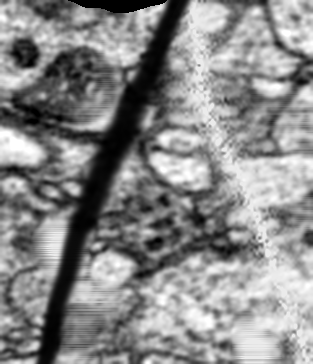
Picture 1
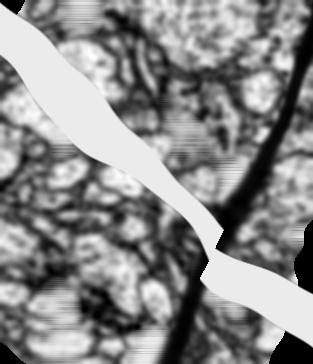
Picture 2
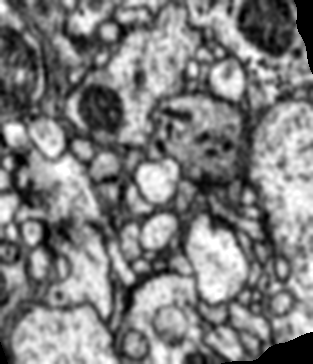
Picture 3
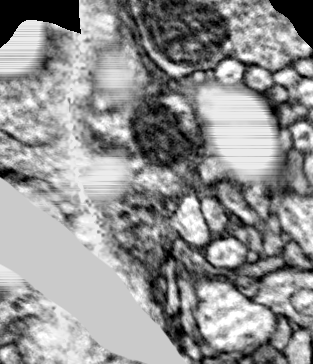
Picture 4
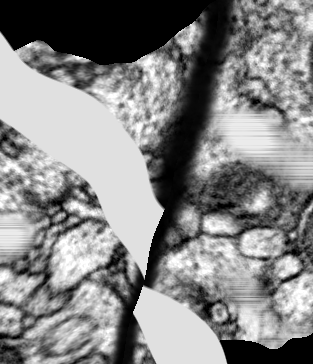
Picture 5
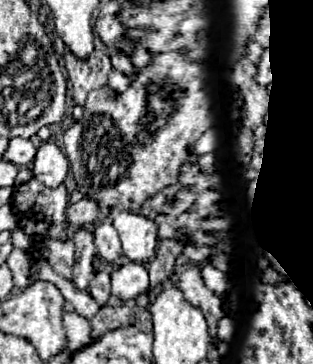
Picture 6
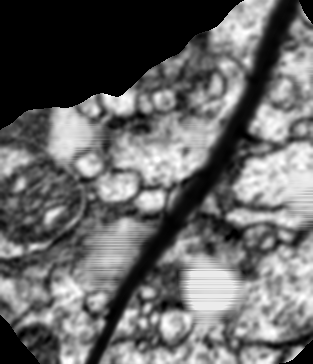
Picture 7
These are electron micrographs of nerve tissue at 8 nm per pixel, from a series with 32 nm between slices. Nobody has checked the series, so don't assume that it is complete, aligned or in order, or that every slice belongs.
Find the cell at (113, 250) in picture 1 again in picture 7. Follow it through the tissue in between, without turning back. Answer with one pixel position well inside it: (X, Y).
(175, 323)

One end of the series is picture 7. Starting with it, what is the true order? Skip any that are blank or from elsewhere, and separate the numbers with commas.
7, 5, 3, 2, 4, 6, 1

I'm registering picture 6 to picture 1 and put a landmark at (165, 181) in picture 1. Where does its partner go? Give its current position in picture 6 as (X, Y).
(143, 221)

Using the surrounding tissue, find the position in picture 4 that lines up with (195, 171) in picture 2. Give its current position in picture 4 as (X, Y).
(155, 188)

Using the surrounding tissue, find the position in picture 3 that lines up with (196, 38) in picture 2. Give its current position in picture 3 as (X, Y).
(276, 154)

